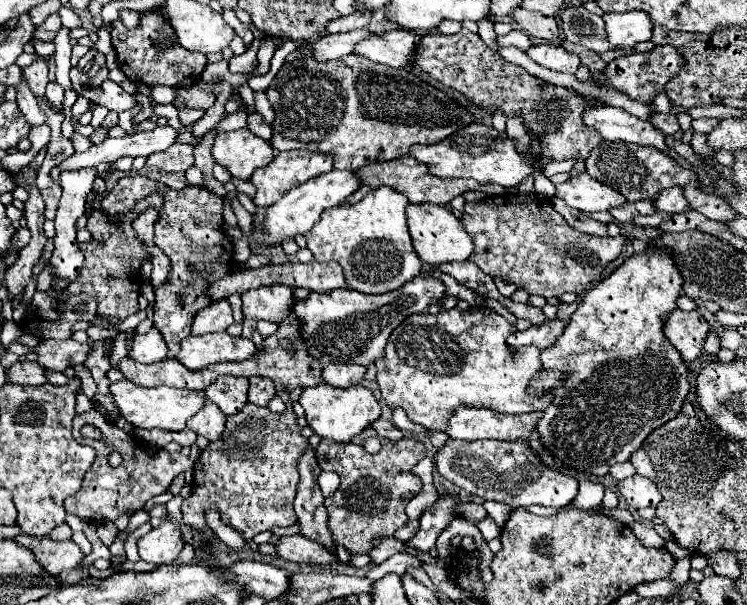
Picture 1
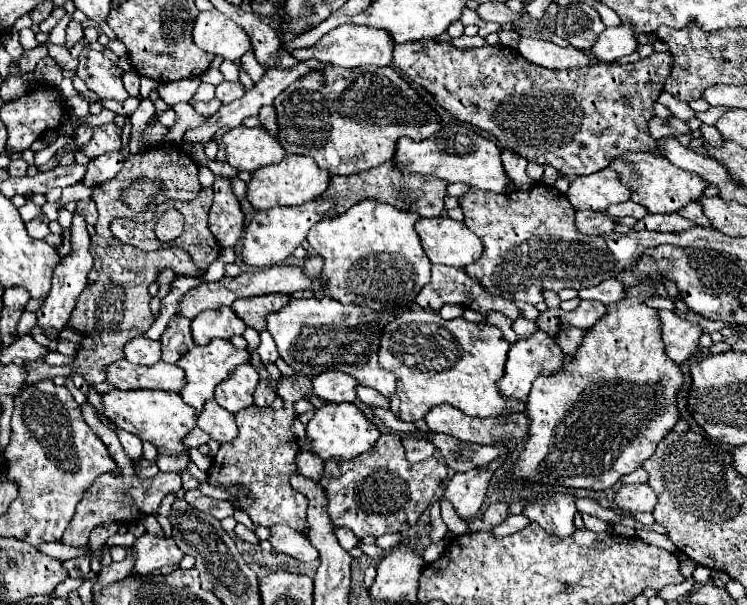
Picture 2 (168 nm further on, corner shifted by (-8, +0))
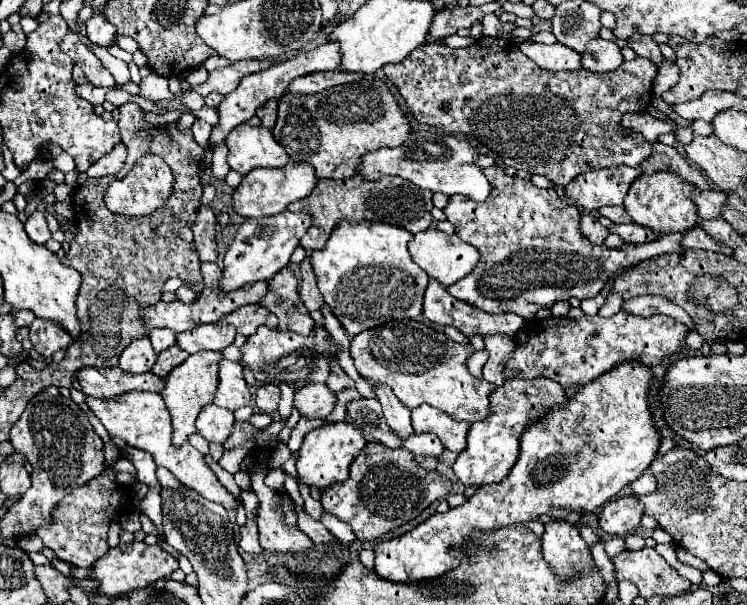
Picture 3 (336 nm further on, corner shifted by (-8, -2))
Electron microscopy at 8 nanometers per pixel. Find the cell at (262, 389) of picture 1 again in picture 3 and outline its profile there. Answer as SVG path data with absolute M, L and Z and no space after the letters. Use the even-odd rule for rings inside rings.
M262 384L256 390L256 408L262 412L274 412L280 402L280 388L276 384Z

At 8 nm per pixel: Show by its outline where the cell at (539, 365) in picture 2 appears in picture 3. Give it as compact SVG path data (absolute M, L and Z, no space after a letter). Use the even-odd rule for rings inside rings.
M506 378L502 386L498 386L490 394L490 412L484 420L476 422L470 426L468 432L468 446L466 450L458 456L454 462L454 474L464 486L482 486L482 484L492 484L502 480L508 470L516 462L518 454L518 436L522 434L524 426L532 424L536 418L544 414L554 404L564 404L566 392L564 388L550 378Z

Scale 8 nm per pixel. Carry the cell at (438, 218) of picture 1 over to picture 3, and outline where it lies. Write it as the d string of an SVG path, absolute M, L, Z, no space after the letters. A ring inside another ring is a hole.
M436 228L418 232L410 242L408 242L408 250L412 254L412 258L416 260L416 264L420 264L432 278L436 278L438 282L450 286L458 280L462 280L466 274L470 274L474 270L474 266L480 260L480 252L478 248L474 248L472 244L462 242L456 234L446 234L440 232Z

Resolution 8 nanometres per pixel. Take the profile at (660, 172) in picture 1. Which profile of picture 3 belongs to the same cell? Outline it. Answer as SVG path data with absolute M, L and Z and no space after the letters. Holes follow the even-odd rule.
M656 172L656 174L642 174L636 178L628 190L628 196L624 198L624 208L632 216L636 224L642 224L646 228L652 228L660 234L672 234L672 232L684 232L692 228L698 222L698 208L694 206L694 200L690 198L692 190L696 190L694 184L686 182L678 174L672 172Z

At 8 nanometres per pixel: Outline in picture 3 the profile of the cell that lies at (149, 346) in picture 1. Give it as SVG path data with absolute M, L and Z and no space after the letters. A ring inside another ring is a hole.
M140 338L140 340L134 340L130 342L130 346L120 354L120 368L124 372L130 372L130 374L140 374L140 372L148 372L154 362L156 362L156 352L150 344L148 338Z

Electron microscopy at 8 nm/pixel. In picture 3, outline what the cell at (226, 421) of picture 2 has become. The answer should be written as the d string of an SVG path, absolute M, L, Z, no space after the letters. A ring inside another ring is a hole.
M208 404L200 412L196 428L208 442L226 442L234 428L234 414L216 404Z

